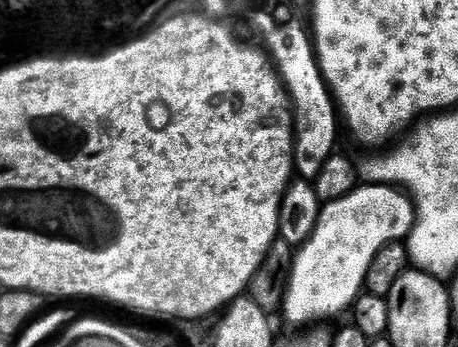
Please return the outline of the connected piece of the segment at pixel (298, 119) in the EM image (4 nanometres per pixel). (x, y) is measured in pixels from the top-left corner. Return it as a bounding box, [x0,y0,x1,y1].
[265,26,341,181]

